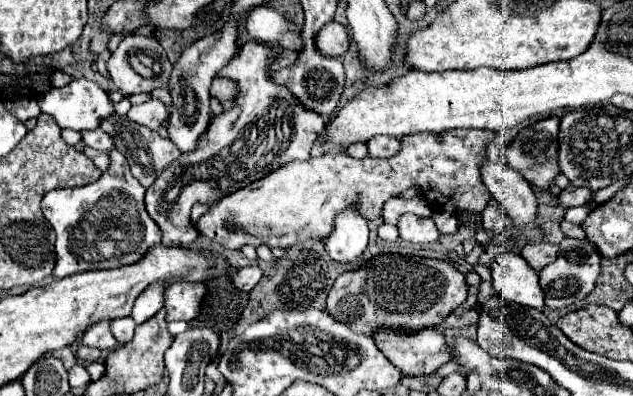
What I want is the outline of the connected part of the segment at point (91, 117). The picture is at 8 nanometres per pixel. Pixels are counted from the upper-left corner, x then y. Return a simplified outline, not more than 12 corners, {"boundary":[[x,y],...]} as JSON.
{"boundary":[[73,79],[39,97],[41,113],[73,131],[115,113],[97,83]]}

